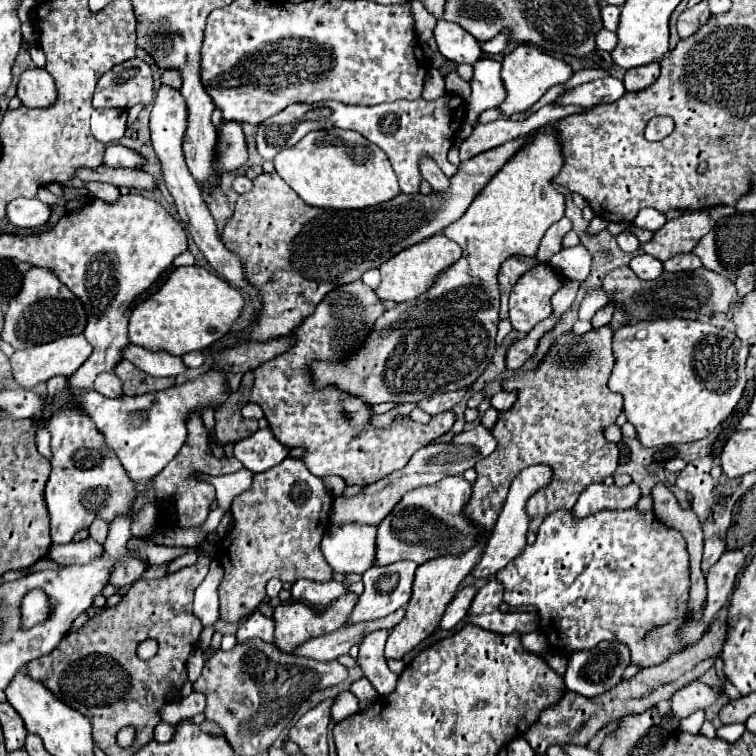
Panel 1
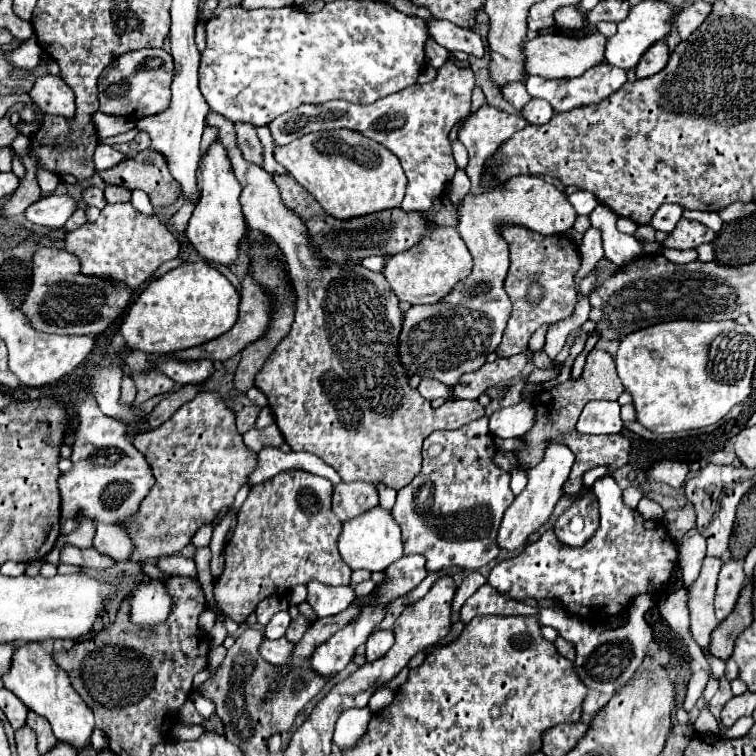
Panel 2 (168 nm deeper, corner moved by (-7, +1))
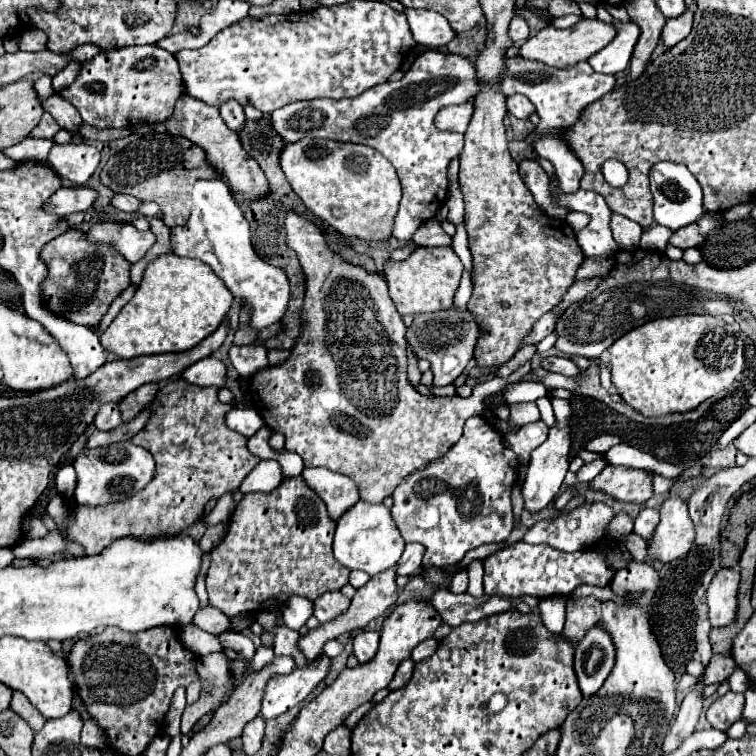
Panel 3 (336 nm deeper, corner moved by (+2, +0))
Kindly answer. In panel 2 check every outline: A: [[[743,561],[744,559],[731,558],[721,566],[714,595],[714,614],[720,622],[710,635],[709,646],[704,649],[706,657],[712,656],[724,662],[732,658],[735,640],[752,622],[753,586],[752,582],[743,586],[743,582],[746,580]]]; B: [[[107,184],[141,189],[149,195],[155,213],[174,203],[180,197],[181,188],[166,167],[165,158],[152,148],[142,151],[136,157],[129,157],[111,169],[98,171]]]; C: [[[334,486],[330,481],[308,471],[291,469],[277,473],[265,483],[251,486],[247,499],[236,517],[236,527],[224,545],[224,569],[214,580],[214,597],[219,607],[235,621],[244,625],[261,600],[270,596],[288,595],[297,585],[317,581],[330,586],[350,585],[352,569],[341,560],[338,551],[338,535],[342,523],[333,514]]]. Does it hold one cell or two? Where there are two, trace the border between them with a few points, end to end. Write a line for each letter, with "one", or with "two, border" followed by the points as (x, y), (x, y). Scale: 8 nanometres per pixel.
A: two, border (744, 587), (740, 591), (730, 613), (720, 621)
B: one
C: one

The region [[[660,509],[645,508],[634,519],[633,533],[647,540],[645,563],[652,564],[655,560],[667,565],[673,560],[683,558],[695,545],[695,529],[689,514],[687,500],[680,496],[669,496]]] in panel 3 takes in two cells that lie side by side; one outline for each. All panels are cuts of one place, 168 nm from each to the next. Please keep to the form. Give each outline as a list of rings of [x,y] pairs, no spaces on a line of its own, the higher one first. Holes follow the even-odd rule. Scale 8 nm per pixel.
[[[673,495],[663,503],[659,509],[660,522],[647,540],[647,564],[657,560],[667,565],[683,558],[695,545],[695,529],[687,500]]]
[[[645,508],[636,516],[634,519],[633,533],[638,534],[638,536],[648,540],[654,528],[658,526],[660,522],[660,514],[658,508]]]

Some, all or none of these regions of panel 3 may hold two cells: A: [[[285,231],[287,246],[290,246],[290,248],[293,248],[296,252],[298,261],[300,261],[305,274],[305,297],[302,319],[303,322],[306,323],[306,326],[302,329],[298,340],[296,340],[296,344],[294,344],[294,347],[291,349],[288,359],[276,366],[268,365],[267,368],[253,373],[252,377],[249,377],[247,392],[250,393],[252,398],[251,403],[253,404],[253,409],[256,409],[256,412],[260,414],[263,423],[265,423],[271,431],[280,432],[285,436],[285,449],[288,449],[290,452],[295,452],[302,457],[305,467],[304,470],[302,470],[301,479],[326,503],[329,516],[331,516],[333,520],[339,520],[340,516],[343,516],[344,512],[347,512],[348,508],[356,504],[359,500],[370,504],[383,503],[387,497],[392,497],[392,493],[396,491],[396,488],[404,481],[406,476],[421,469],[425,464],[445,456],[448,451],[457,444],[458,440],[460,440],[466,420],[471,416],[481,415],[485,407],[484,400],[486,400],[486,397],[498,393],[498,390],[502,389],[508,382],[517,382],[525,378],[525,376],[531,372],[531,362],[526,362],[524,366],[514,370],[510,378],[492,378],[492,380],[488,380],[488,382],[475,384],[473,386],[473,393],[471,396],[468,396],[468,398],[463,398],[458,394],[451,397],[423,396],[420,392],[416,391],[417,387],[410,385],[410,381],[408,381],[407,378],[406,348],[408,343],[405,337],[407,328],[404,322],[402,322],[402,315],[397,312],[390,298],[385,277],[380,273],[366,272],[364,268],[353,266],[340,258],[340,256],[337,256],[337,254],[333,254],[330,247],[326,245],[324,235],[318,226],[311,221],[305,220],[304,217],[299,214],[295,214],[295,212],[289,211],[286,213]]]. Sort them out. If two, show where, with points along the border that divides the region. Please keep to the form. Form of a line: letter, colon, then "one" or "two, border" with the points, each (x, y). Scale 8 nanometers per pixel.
A: two, border (305, 467), (322, 466), (342, 473), (355, 484), (356, 492), (360, 499)

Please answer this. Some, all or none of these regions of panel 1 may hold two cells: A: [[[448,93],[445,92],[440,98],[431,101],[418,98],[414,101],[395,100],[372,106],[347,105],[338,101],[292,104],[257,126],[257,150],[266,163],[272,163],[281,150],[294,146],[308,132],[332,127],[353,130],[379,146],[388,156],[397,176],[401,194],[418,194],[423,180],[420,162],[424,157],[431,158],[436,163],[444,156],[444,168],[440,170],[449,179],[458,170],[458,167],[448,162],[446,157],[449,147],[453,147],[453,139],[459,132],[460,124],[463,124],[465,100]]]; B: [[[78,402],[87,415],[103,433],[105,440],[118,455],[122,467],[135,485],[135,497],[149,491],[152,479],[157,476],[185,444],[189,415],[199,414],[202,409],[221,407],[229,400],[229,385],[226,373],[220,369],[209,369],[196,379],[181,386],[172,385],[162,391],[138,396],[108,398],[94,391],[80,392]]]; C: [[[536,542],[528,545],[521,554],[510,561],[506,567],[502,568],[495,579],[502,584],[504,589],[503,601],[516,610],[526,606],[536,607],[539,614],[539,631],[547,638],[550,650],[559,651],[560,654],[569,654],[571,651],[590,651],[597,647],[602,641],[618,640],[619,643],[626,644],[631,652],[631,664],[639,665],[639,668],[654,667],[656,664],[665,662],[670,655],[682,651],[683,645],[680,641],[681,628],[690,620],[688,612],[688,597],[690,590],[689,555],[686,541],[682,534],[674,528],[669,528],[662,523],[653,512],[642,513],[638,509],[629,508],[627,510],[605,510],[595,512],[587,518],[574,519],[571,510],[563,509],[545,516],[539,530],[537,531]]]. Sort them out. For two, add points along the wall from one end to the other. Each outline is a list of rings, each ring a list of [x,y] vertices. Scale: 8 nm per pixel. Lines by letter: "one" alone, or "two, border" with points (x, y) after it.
A: one
B: one
C: one

